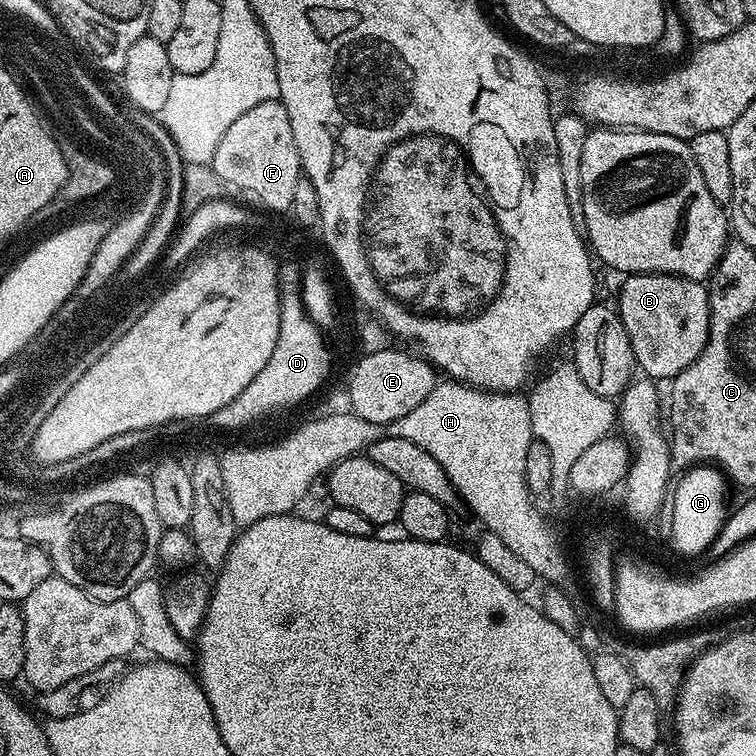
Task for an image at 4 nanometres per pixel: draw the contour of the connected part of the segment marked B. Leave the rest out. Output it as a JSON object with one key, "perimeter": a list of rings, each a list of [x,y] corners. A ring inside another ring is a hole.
{"perimeter":[[[638,272],[623,277],[618,311],[630,338],[639,371],[653,382],[671,381],[702,354],[710,334],[708,284],[661,272]]]}

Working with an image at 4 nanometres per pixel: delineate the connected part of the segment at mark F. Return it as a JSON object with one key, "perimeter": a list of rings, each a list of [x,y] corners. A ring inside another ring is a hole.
{"perimeter":[[[279,100],[262,102],[230,122],[214,150],[211,168],[219,170],[220,175],[227,176],[233,183],[254,191],[265,201],[269,213],[287,213],[294,202],[294,186],[298,186],[302,169],[286,106]]]}

